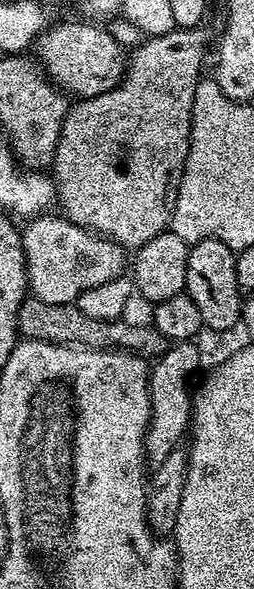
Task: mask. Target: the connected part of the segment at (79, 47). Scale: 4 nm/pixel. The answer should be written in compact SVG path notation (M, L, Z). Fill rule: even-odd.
M59 22L48 25L47 29L35 39L33 54L43 73L59 87L60 90L76 99L92 98L101 92L109 92L123 78L125 69L125 50L117 40L109 36L103 24L94 26L91 22Z

